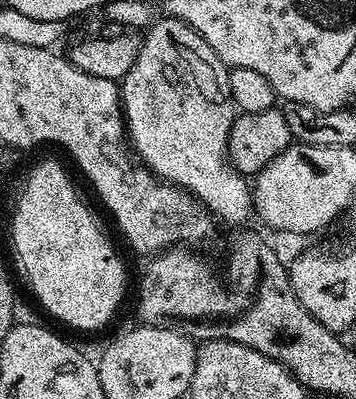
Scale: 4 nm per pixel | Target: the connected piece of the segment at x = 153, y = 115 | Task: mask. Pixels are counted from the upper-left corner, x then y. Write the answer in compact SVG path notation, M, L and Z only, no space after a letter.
M162 17L147 28L136 63L120 83L122 113L129 146L158 177L168 184L189 191L211 215L226 223L242 223L252 215L252 187L230 165L228 148L236 108L230 92L230 72L216 57L210 45L179 19Z

